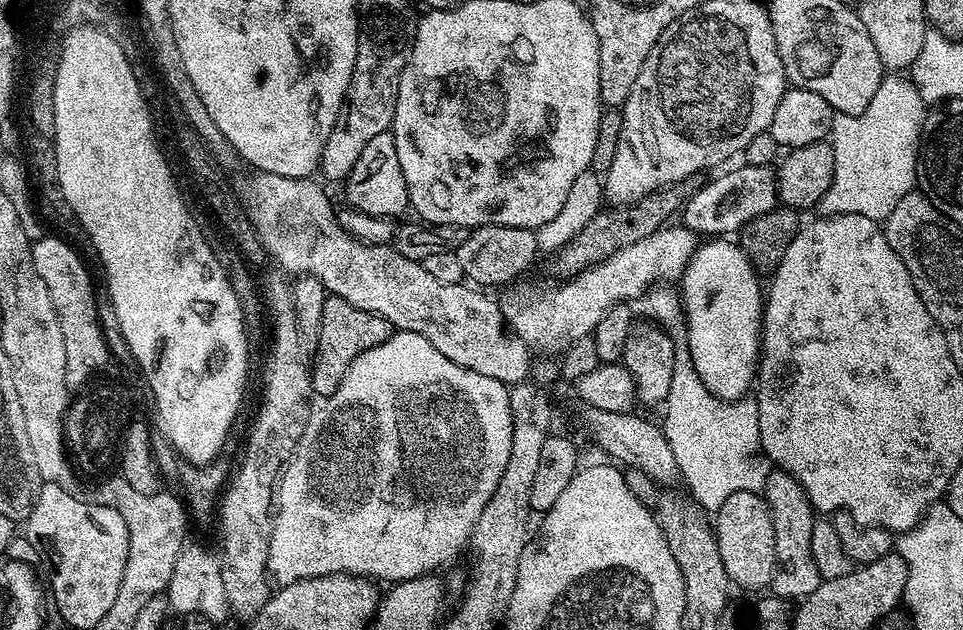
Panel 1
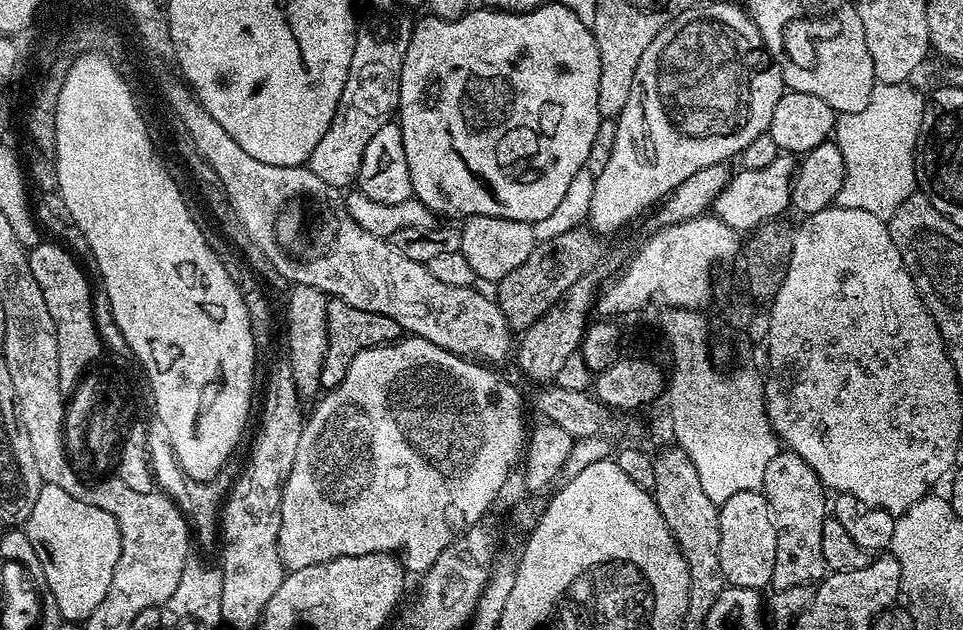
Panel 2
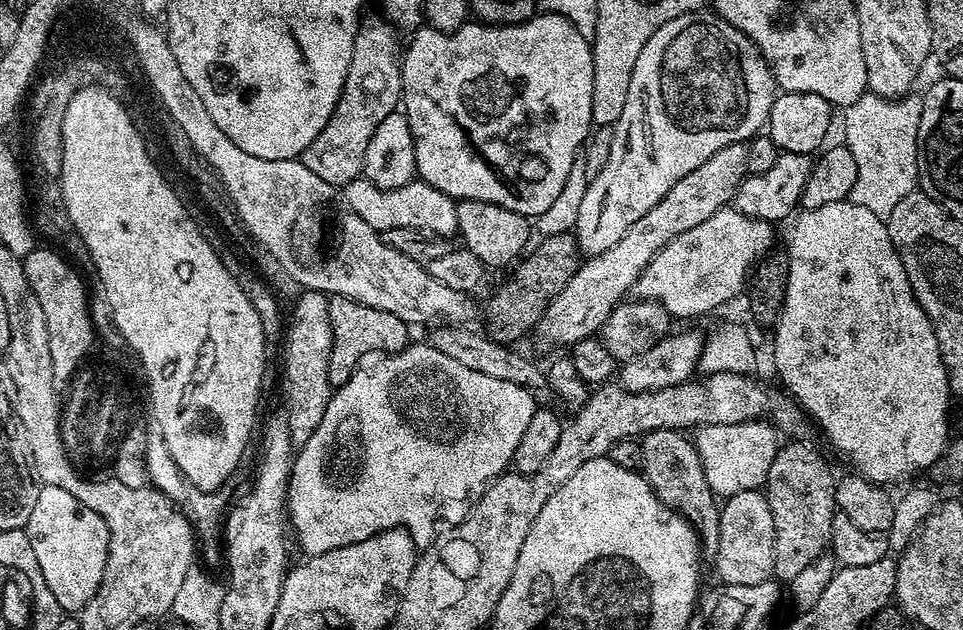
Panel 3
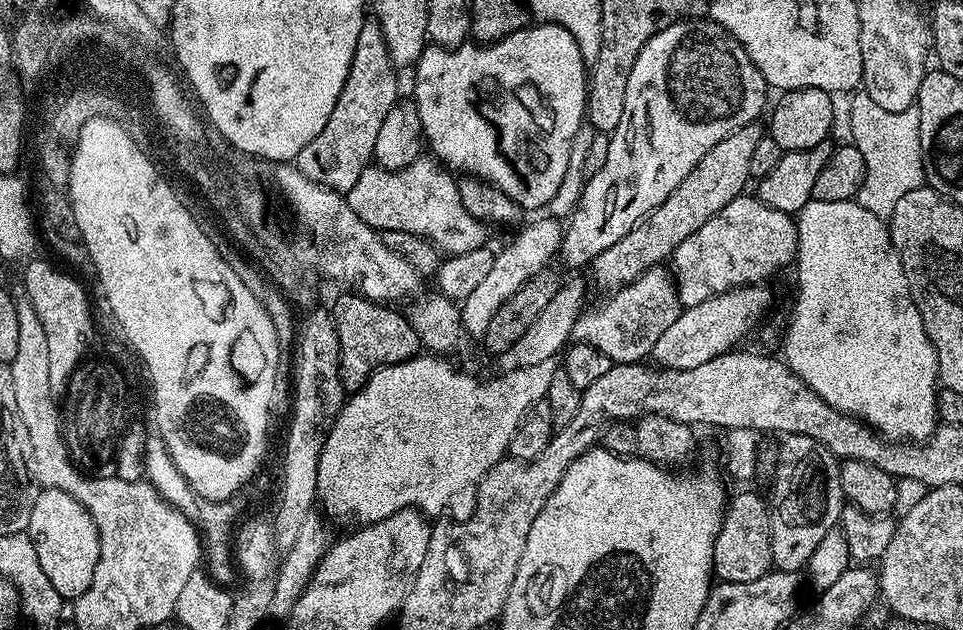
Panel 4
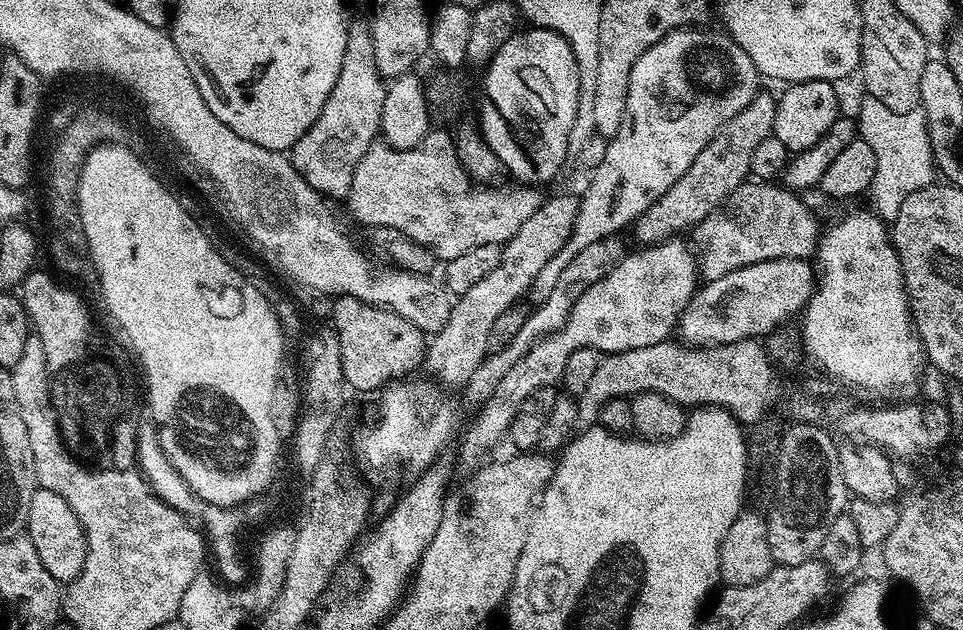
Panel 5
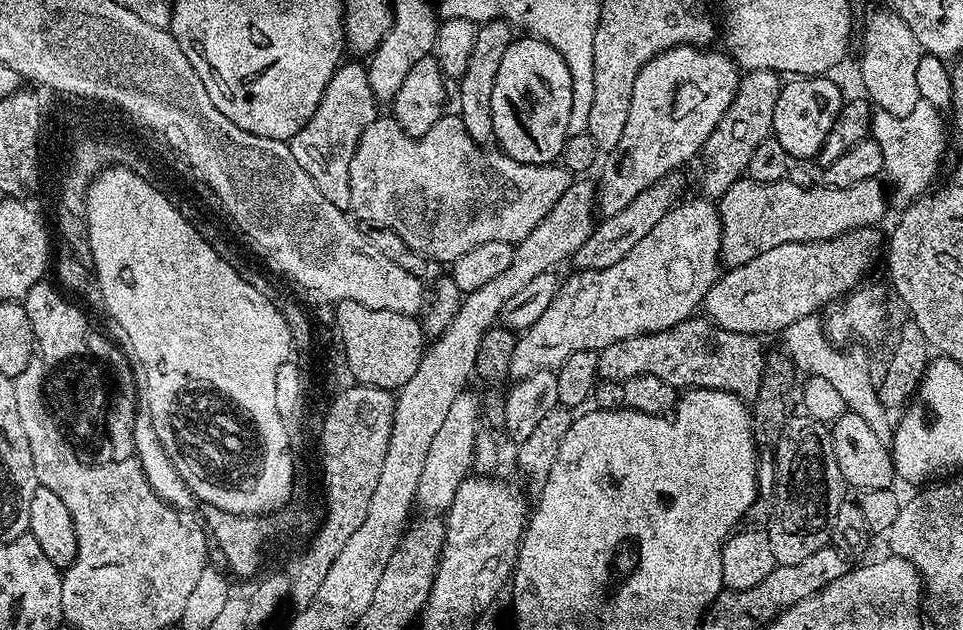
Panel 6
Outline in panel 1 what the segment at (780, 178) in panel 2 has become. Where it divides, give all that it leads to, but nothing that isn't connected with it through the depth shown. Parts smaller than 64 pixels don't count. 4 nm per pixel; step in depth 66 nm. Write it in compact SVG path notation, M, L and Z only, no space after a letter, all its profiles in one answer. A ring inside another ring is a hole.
M744 164L737 172L728 172L718 177L713 184L712 181L705 183L698 194L691 196L682 209L682 224L704 238L712 238L717 234L736 234L743 224L750 222L750 218L766 214L777 204L776 172L771 167Z

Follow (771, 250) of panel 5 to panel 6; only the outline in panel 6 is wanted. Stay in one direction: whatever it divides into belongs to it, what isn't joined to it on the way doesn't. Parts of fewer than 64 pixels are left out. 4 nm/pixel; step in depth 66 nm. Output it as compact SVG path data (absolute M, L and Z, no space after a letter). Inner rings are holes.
M747 178L734 181L726 191L718 197L720 225L722 226L722 246L720 259L725 265L735 266L750 262L750 258L758 258L758 254L766 254L766 250L774 250L774 246L782 246L786 242L810 242L811 240L833 240L853 228L875 227L883 225L884 215L890 209L890 196L880 185L879 179L857 182L845 188L803 188L795 184L795 179L779 180L769 184L759 184Z

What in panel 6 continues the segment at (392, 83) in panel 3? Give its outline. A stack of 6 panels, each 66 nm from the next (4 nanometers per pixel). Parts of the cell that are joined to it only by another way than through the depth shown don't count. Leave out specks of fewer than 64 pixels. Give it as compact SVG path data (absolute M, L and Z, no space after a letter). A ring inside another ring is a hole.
M341 63L336 73L326 82L326 90L314 110L314 114L291 138L292 153L298 166L310 174L314 186L334 206L345 210L351 209L350 198L350 158L370 122L378 115L378 101L370 90L368 69L363 63Z

